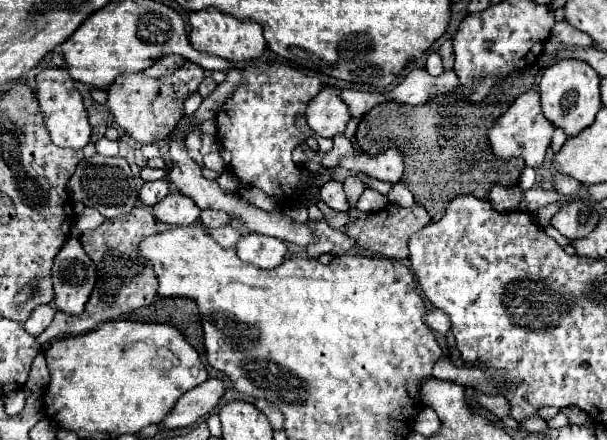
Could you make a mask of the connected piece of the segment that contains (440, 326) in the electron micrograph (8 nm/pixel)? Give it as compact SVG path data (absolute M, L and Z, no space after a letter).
M428 310L428 314L424 314L424 320L430 324L430 328L434 328L436 332L446 334L450 330L450 320L444 312L440 310Z

